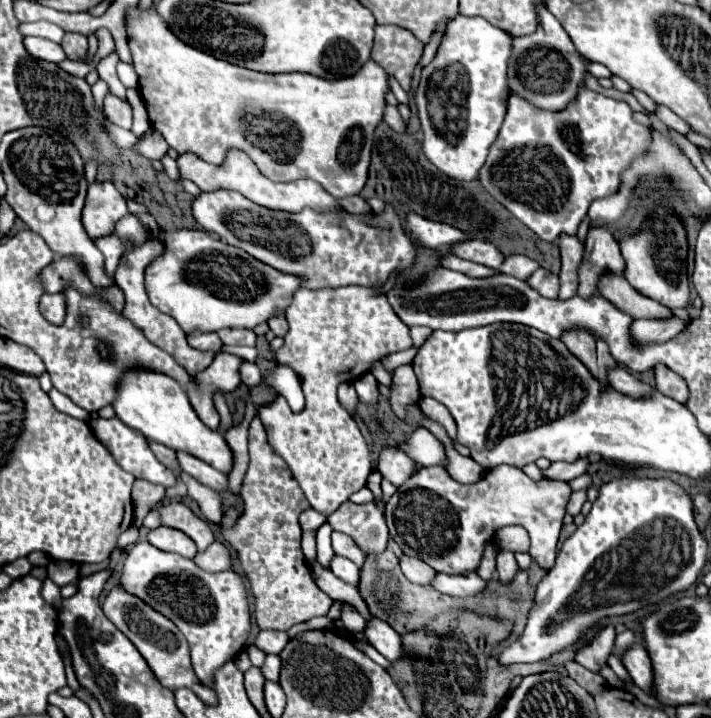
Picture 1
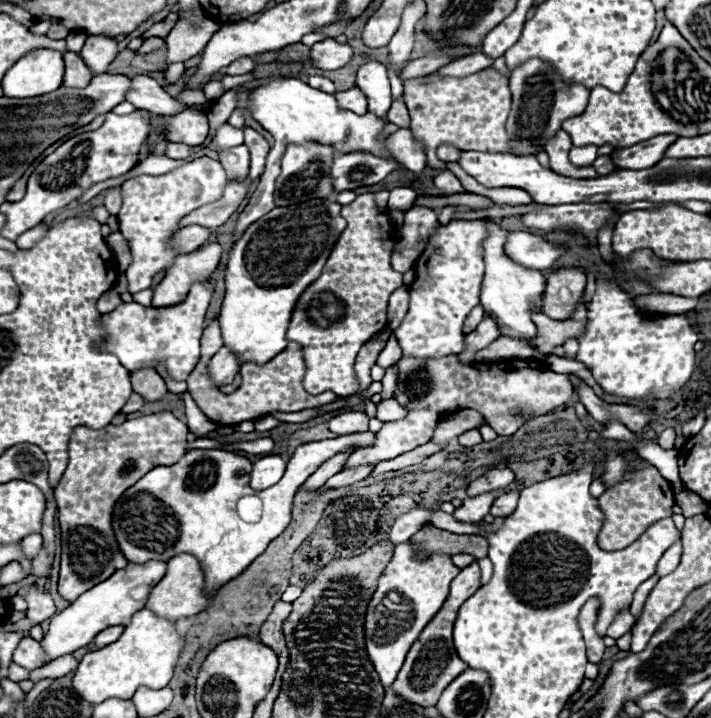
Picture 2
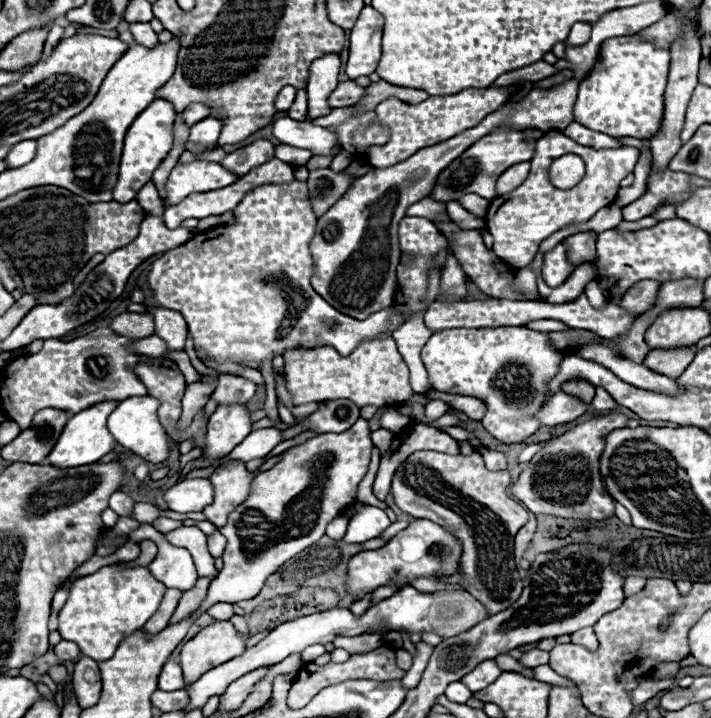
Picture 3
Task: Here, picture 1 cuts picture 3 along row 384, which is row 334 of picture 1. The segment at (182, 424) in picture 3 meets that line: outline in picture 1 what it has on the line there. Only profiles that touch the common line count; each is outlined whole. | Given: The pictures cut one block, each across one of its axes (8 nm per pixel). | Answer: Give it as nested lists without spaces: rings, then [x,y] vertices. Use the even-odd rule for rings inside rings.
[[[200,330],[188,334],[188,344],[196,350],[214,350],[216,354],[222,348],[222,340],[218,338],[216,332],[200,332]]]

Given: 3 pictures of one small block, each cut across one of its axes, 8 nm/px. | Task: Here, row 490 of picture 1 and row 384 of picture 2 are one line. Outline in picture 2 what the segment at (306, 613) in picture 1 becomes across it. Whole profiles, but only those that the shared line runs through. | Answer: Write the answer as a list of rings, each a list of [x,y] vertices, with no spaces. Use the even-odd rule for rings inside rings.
[[[212,322],[208,328],[204,328],[204,334],[202,334],[202,358],[186,380],[190,396],[194,398],[198,408],[210,420],[214,420],[222,426],[234,426],[234,424],[240,424],[244,420],[258,420],[258,418],[262,418],[270,412],[300,412],[300,410],[314,408],[314,406],[326,402],[322,394],[310,396],[302,388],[306,364],[304,364],[302,346],[298,342],[290,342],[286,350],[282,350],[278,356],[274,356],[266,364],[246,362],[244,368],[242,368],[242,374],[244,374],[242,386],[234,394],[220,394],[220,390],[216,388],[216,384],[212,382],[212,378],[208,374],[208,362],[218,350],[218,342],[220,342],[220,328],[218,328],[216,322]]]

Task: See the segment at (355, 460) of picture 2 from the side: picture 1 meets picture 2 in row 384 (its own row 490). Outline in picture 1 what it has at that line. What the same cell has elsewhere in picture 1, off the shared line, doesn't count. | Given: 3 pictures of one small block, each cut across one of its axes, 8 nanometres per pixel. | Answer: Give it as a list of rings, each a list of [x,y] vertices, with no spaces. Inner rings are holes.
[[[428,466],[398,486],[386,502],[386,524],[404,554],[418,556],[436,572],[446,574],[476,570],[484,544],[494,532],[500,526],[518,524],[530,534],[530,556],[550,570],[556,560],[556,542],[570,494],[568,482],[536,482],[514,466],[496,466],[482,480],[468,486],[454,482],[442,466]]]

